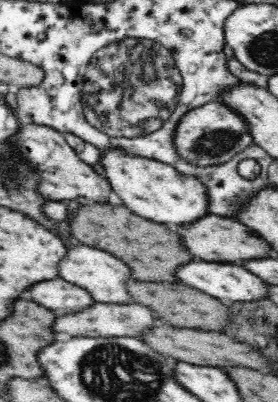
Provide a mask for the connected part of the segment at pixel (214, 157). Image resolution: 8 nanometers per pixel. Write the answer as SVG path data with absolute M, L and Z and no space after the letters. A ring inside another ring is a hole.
M220 97L186 113L178 122L174 140L176 140L178 152L187 161L202 166L224 164L250 144L255 143L254 136L250 134L246 116L240 110L226 104Z

